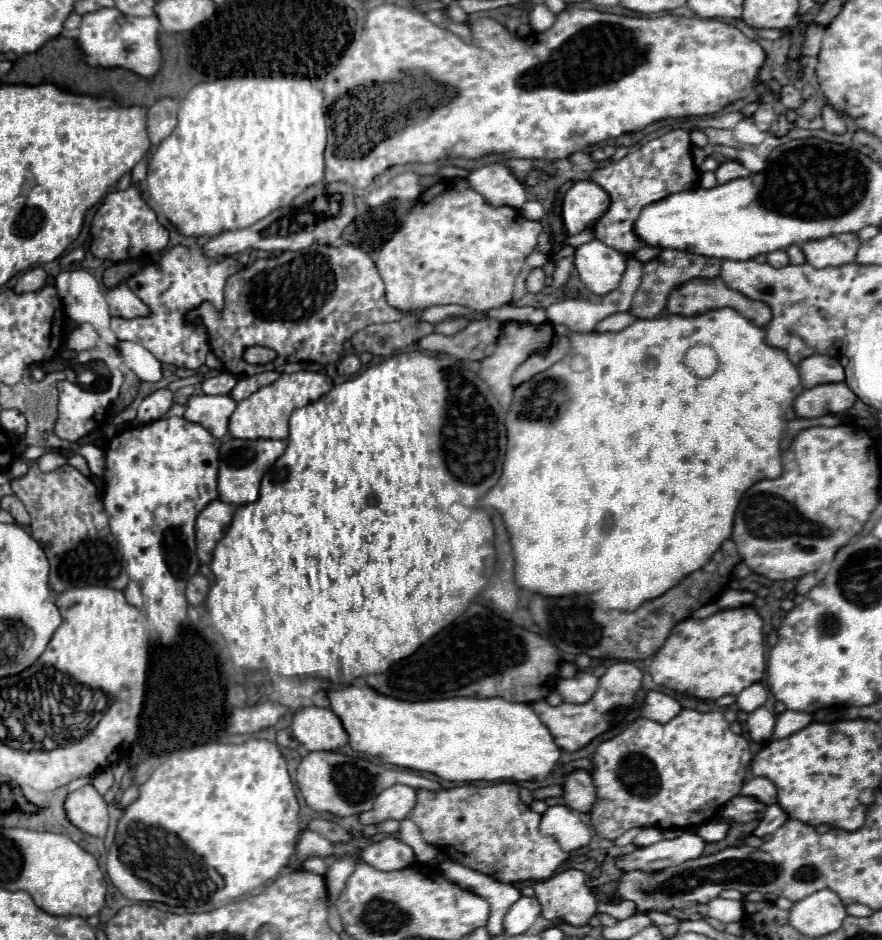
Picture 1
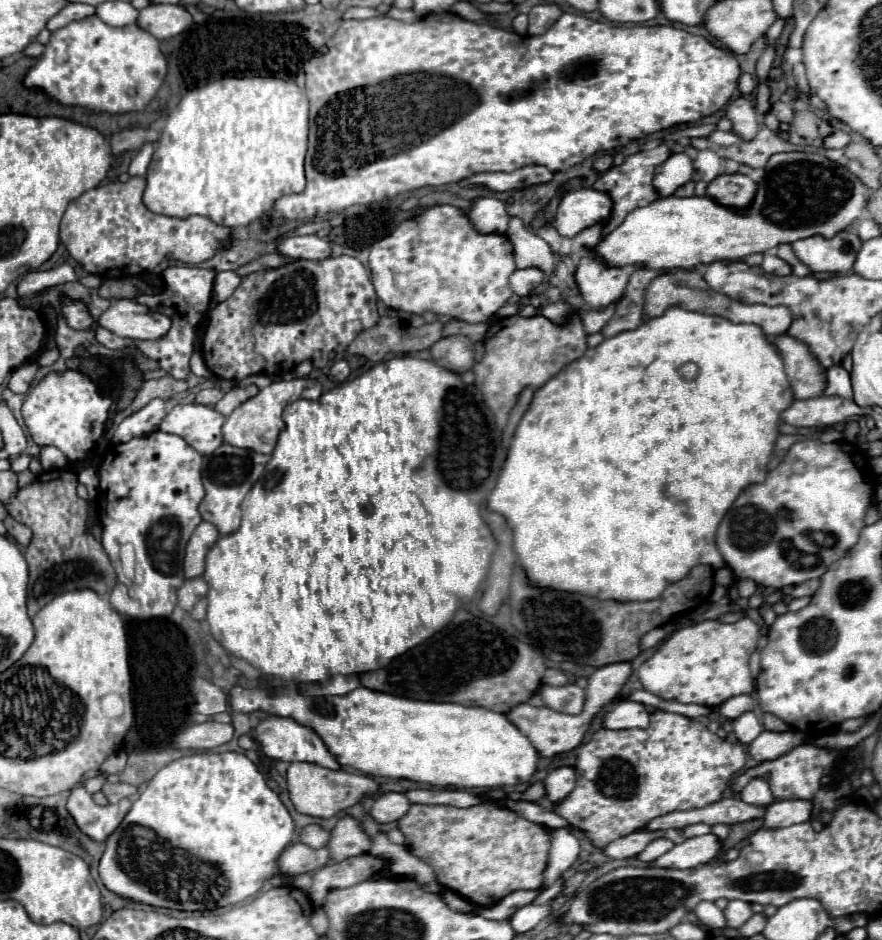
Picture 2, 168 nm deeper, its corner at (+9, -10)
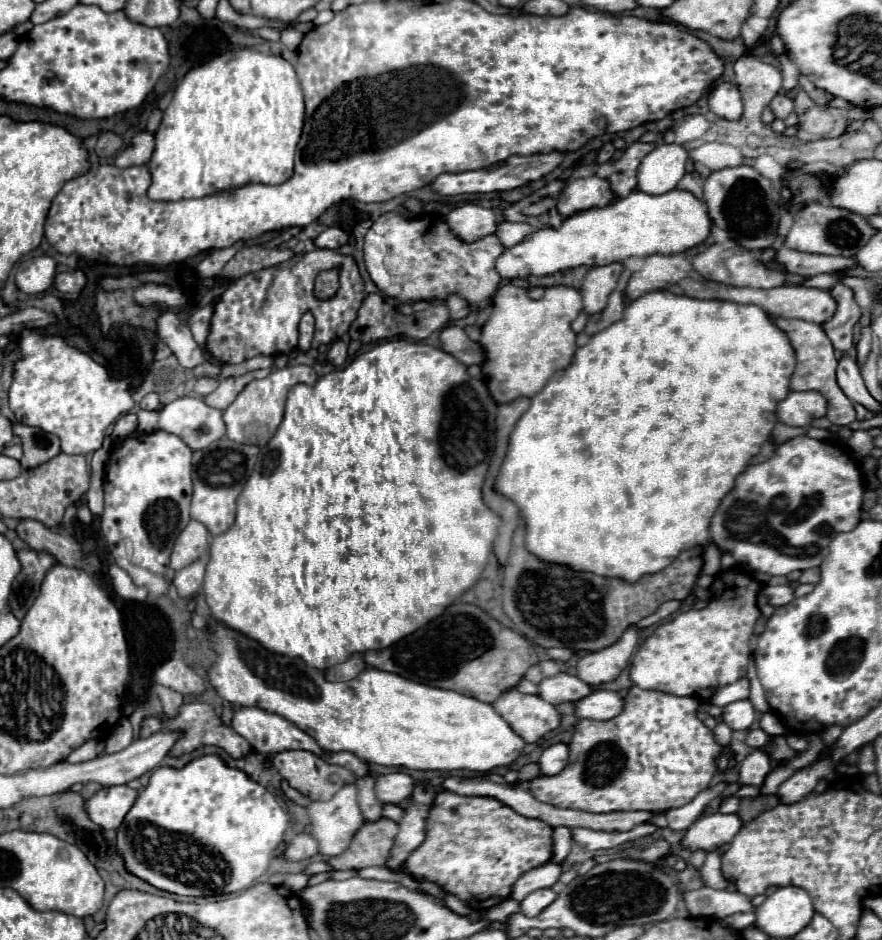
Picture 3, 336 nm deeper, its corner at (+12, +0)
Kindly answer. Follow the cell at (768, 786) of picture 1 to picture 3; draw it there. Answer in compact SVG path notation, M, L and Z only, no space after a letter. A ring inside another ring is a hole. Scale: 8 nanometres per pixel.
M763 750L751 752L739 770L739 786L763 786L767 774L771 772L771 758Z

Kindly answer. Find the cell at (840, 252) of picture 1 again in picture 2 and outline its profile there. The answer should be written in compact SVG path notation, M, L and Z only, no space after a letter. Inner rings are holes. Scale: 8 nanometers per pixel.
M846 228L832 238L824 236L810 236L796 240L792 244L800 262L804 262L814 272L838 272L846 274L852 270L856 262L856 254L862 248L862 240L852 228Z

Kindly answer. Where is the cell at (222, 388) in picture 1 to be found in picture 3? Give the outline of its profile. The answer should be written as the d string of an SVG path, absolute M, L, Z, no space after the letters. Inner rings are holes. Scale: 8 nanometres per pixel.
M199 378L195 382L195 388L193 390L199 396L207 396L207 394L211 394L217 388L217 384L219 384L219 380L215 380L215 378Z

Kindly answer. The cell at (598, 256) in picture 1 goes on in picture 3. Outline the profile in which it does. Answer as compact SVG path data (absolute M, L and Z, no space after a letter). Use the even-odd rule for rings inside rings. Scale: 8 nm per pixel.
M613 262L607 266L593 266L585 274L583 286L581 286L581 296L583 296L583 310L587 314L595 314L605 308L607 298L613 292L613 288L617 286L621 272L623 272L623 264Z

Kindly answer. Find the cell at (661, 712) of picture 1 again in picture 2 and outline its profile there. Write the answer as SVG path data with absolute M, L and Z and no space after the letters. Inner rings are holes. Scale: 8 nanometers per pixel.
M618 702L610 712L602 716L602 728L622 730L622 728L644 728L650 722L650 712L638 702Z

